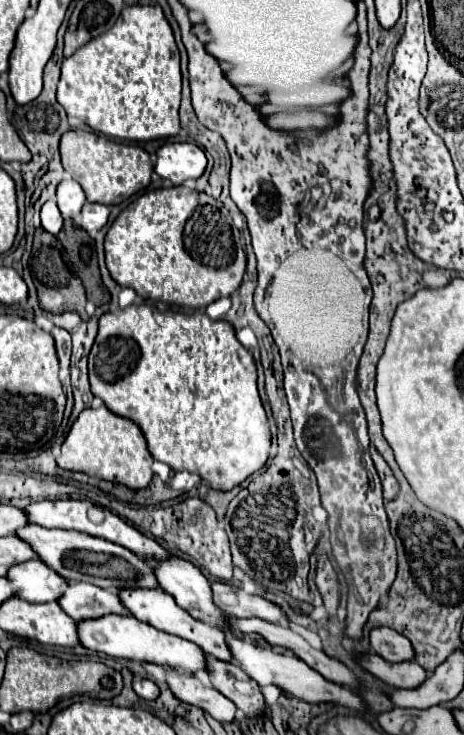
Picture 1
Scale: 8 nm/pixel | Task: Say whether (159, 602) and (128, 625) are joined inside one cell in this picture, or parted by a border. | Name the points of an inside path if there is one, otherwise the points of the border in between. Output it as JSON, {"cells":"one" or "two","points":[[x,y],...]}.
{"cells":"two","points":[[130,615],[135,616],[146,624],[150,624],[154,628],[158,628],[162,632],[180,636],[180,638],[195,644]]}

